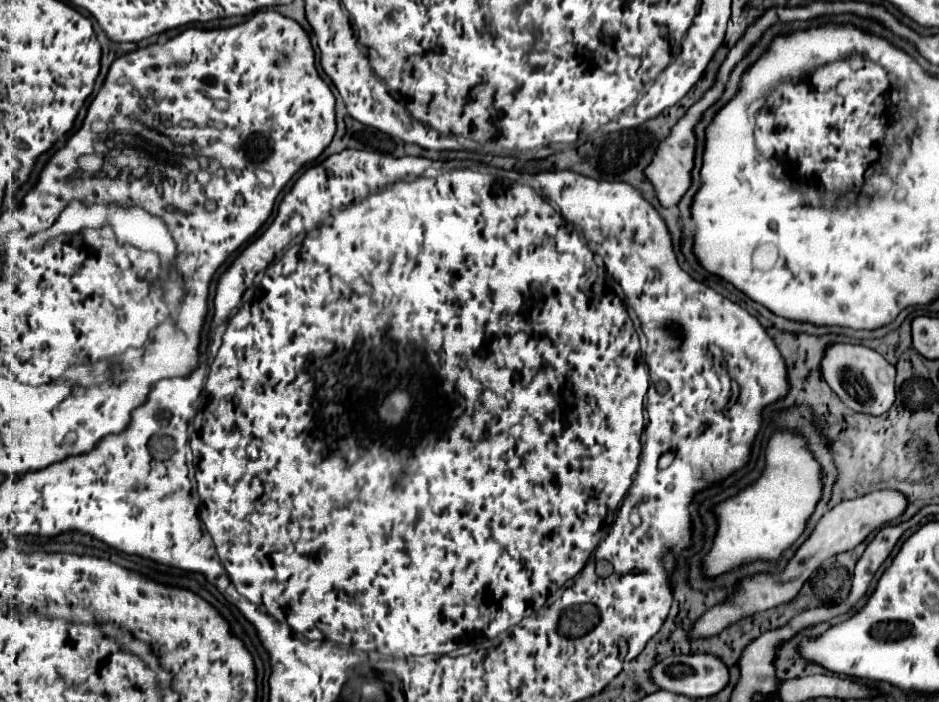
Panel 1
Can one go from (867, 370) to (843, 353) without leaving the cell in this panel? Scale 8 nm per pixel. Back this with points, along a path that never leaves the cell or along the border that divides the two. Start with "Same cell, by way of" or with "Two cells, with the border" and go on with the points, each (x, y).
Same cell, by way of (869, 368)

